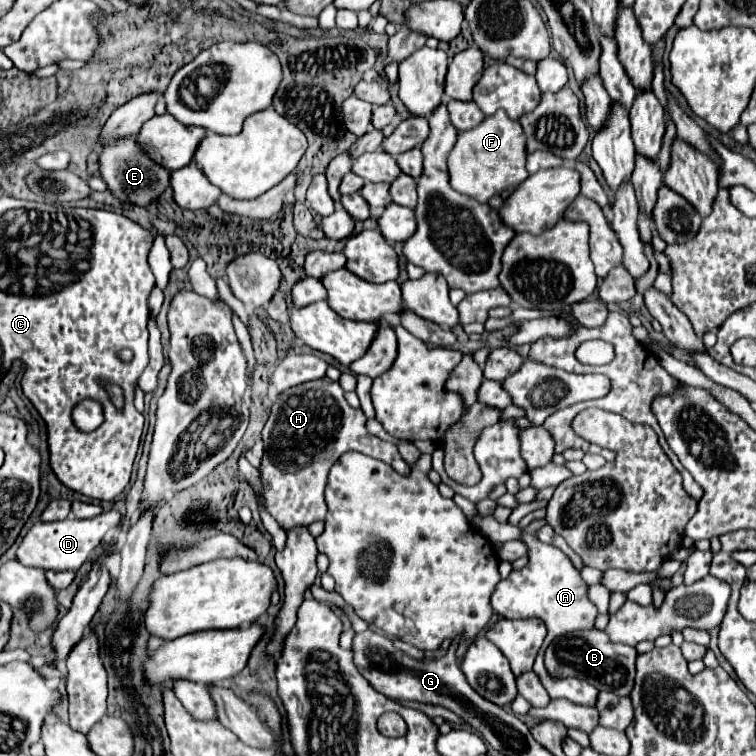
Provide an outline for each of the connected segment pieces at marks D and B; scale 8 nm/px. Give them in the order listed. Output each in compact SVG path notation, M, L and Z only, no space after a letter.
M109 509L93 519L65 519L65 521L53 521L53 523L39 521L23 537L23 541L17 549L17 559L27 567L39 567L45 571L47 569L75 571L85 563L85 559L103 541L103 537L121 525L121 517L123 515L117 509Z
M573 631L559 639L553 639L545 649L545 667L555 677L579 677L589 681L599 691L611 691L619 697L629 697L635 681L635 657L633 647L611 643L605 631Z

